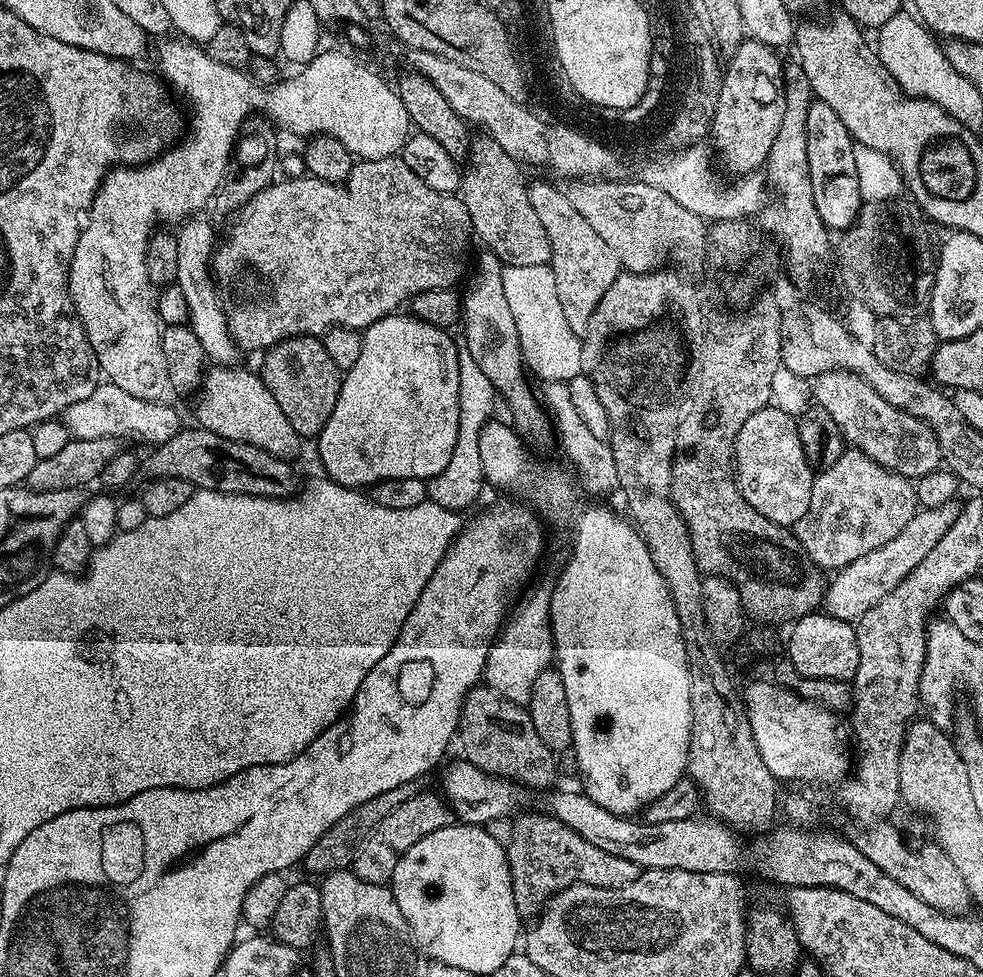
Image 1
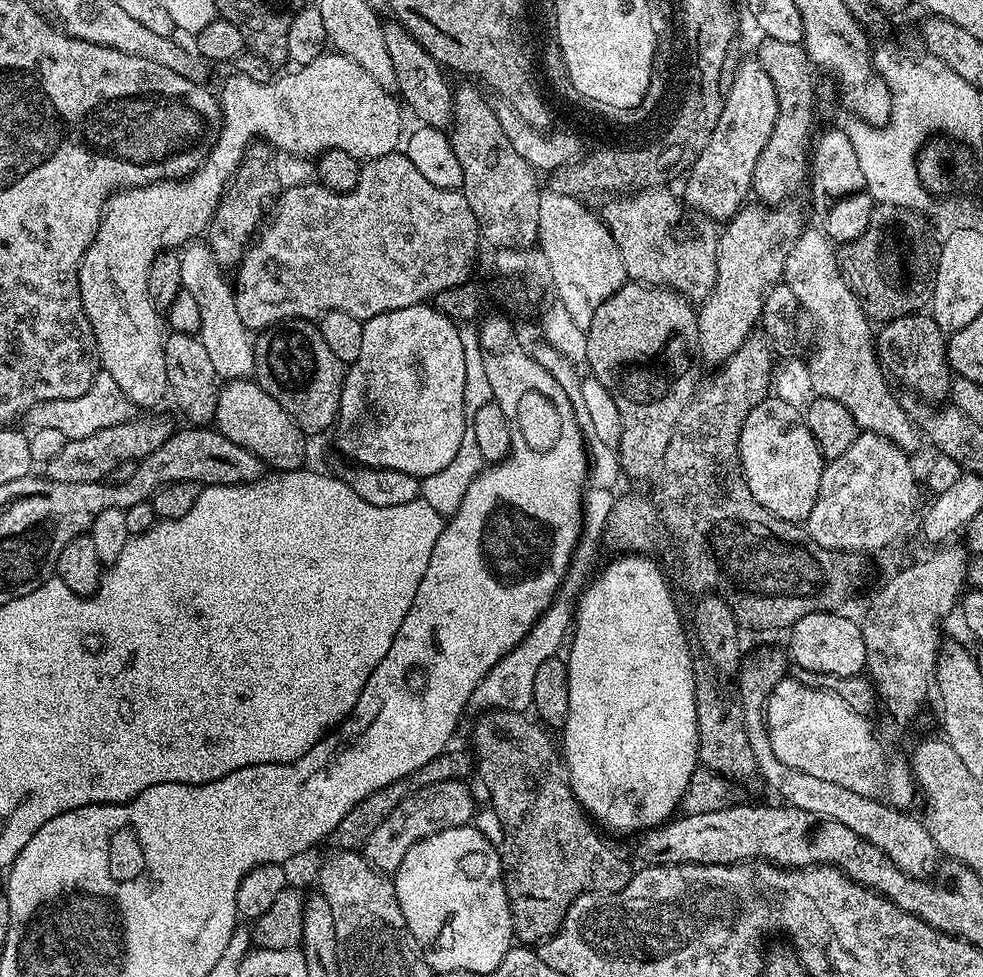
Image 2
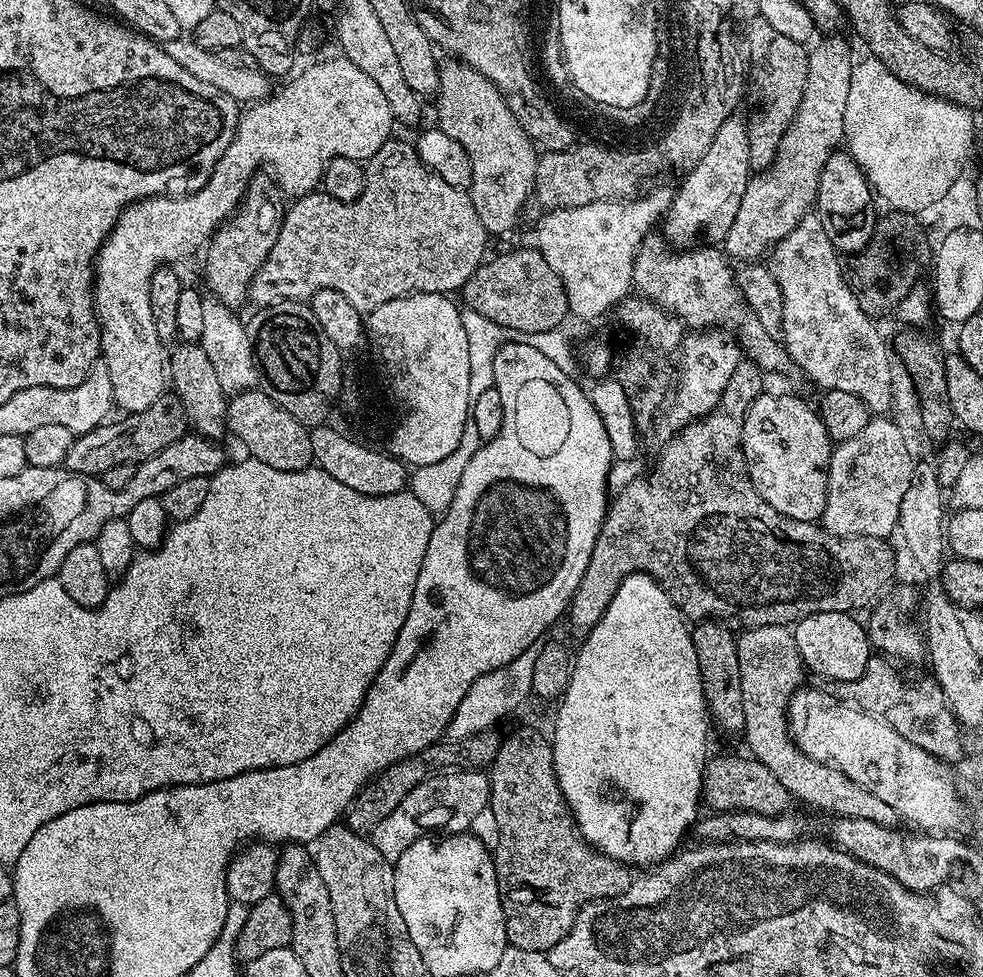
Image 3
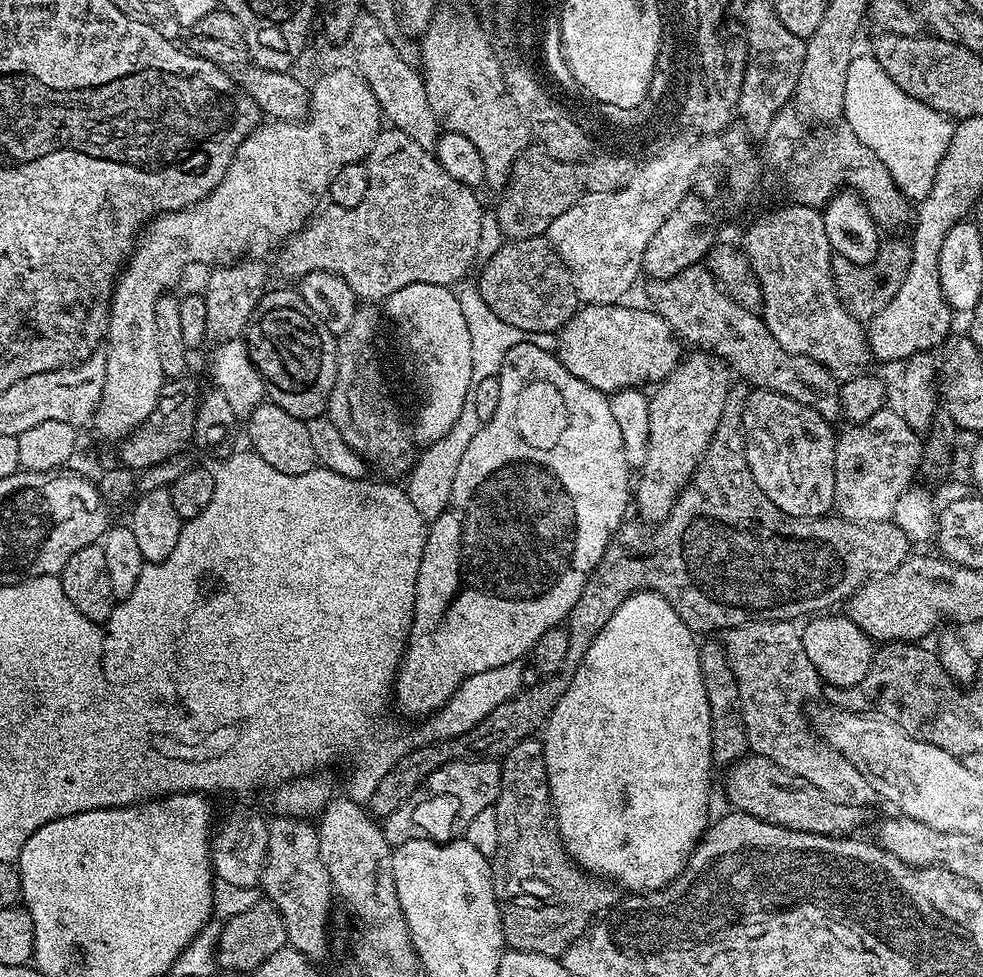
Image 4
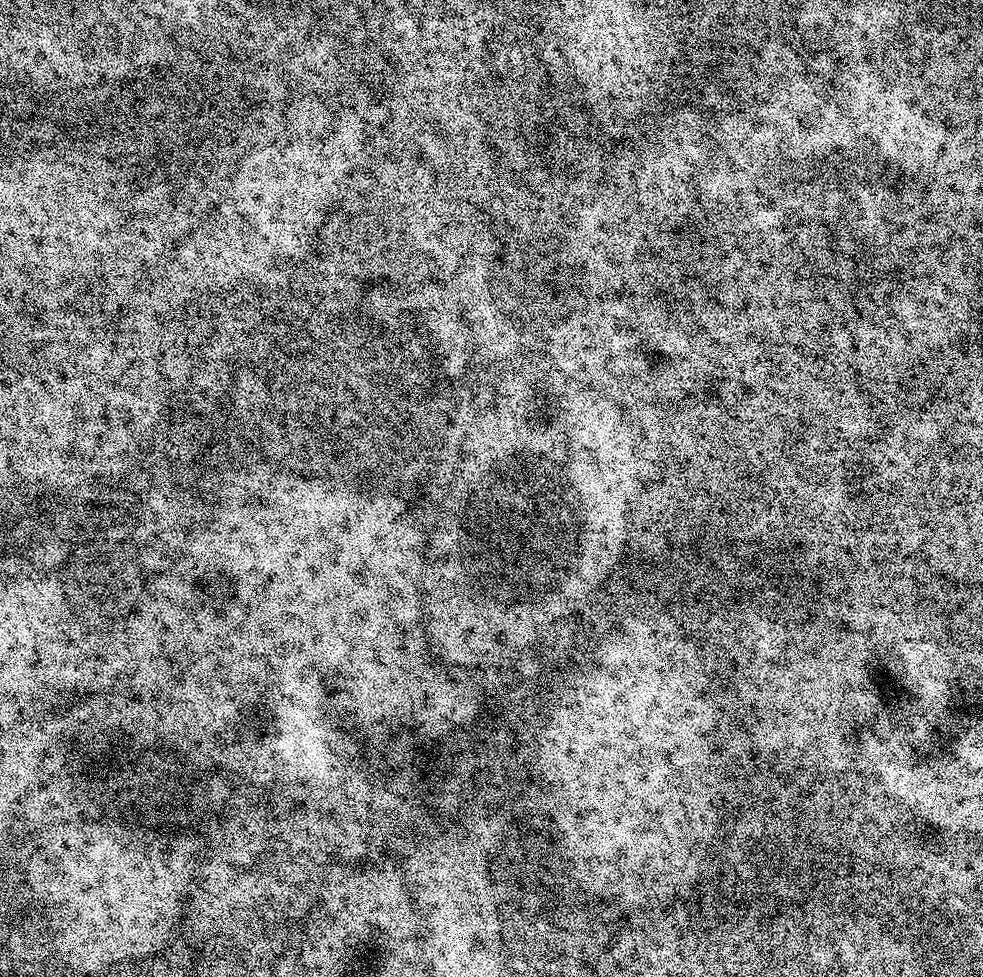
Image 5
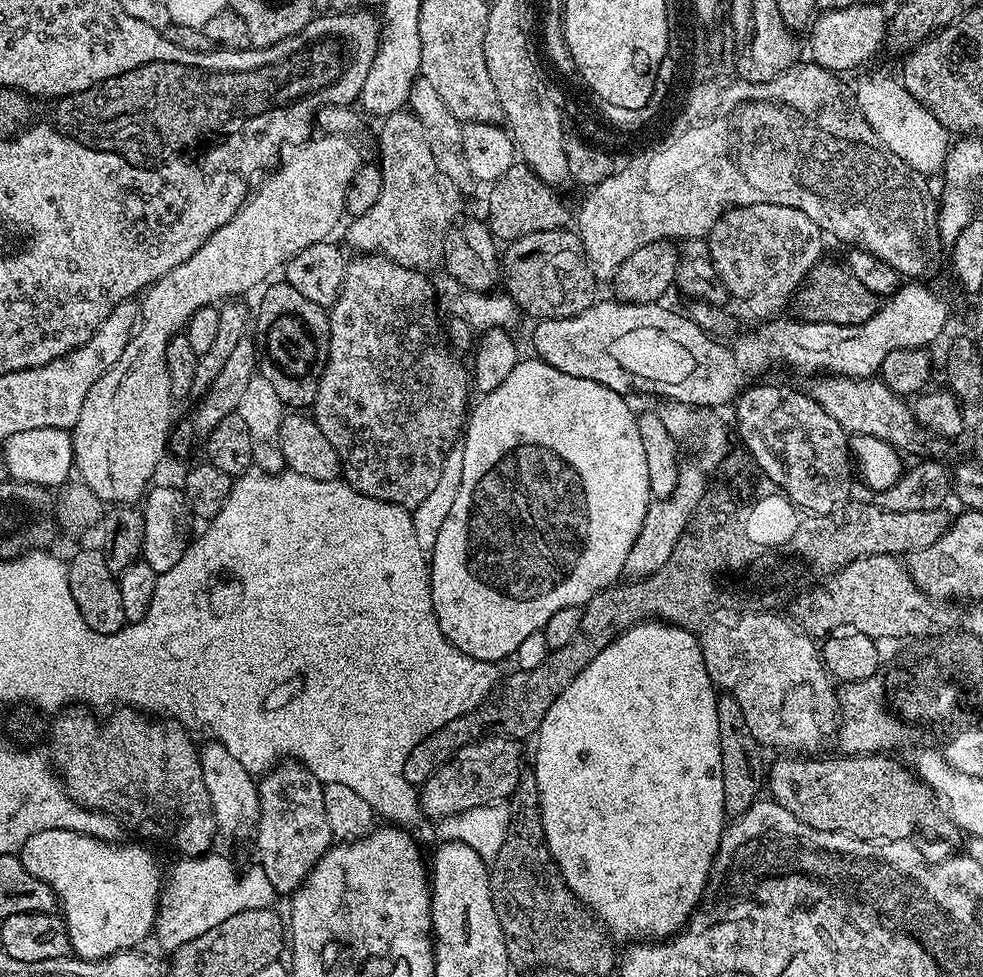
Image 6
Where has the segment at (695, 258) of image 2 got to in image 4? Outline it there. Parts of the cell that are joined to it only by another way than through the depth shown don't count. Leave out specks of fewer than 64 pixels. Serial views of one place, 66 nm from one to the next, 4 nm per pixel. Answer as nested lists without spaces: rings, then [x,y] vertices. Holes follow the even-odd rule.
[[[703,263],[690,266],[665,280],[649,279],[647,283],[651,311],[657,312],[685,345],[692,344],[688,346],[721,356],[729,369],[753,389],[768,388],[786,398],[794,398],[794,402],[810,406],[829,422],[841,419],[841,385],[836,377],[809,356],[782,350],[782,346],[774,342],[774,334],[770,334],[763,319],[757,313],[743,309]]]

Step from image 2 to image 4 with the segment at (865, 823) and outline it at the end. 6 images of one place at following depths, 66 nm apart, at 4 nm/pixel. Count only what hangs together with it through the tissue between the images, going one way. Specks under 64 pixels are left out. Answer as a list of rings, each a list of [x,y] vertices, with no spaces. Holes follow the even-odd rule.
[[[749,620],[729,627],[729,632],[722,636],[724,653],[738,682],[749,751],[772,760],[792,775],[804,778],[820,788],[827,798],[866,808],[868,804],[879,801],[872,784],[840,751],[821,740],[811,728],[809,717],[808,720],[804,717],[804,707],[819,694],[820,688],[822,692],[822,681],[818,670],[814,670],[814,662],[806,658],[800,637],[801,629],[796,627],[791,620]]]

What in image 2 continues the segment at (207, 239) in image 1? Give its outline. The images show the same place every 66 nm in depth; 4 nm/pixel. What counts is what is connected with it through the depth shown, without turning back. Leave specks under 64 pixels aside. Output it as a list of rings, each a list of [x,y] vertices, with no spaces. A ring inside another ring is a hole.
[[[196,238],[179,249],[182,262],[184,288],[198,301],[202,310],[202,326],[198,333],[206,355],[214,366],[221,381],[243,380],[256,370],[256,350],[250,329],[238,318],[236,296],[231,283],[224,281],[225,273],[214,258],[210,246],[203,239]],[[224,275],[224,276],[223,276]]]

